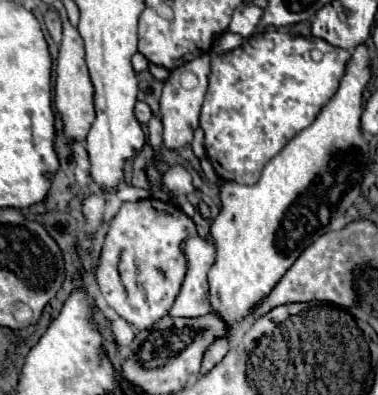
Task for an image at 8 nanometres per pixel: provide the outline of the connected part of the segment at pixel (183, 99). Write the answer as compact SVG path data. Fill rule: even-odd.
M204 54L180 68L172 70L170 78L164 82L164 90L162 90L162 98L160 98L160 114L162 114L162 124L164 124L164 146L168 150L182 148L192 140L194 128L198 128L198 116L200 116L200 108L202 108L204 94L208 88L208 74L210 74L210 56ZM184 72L192 72L194 76L198 76L198 82L194 88L182 86L180 78Z

